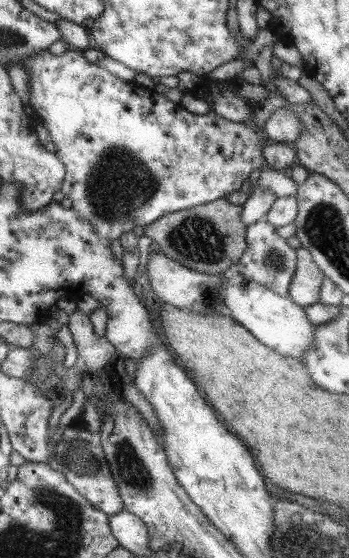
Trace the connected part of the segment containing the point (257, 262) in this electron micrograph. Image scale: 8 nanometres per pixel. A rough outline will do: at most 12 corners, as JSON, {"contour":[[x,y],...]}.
{"contour":[[265,218],[233,270],[289,297],[297,249]]}

